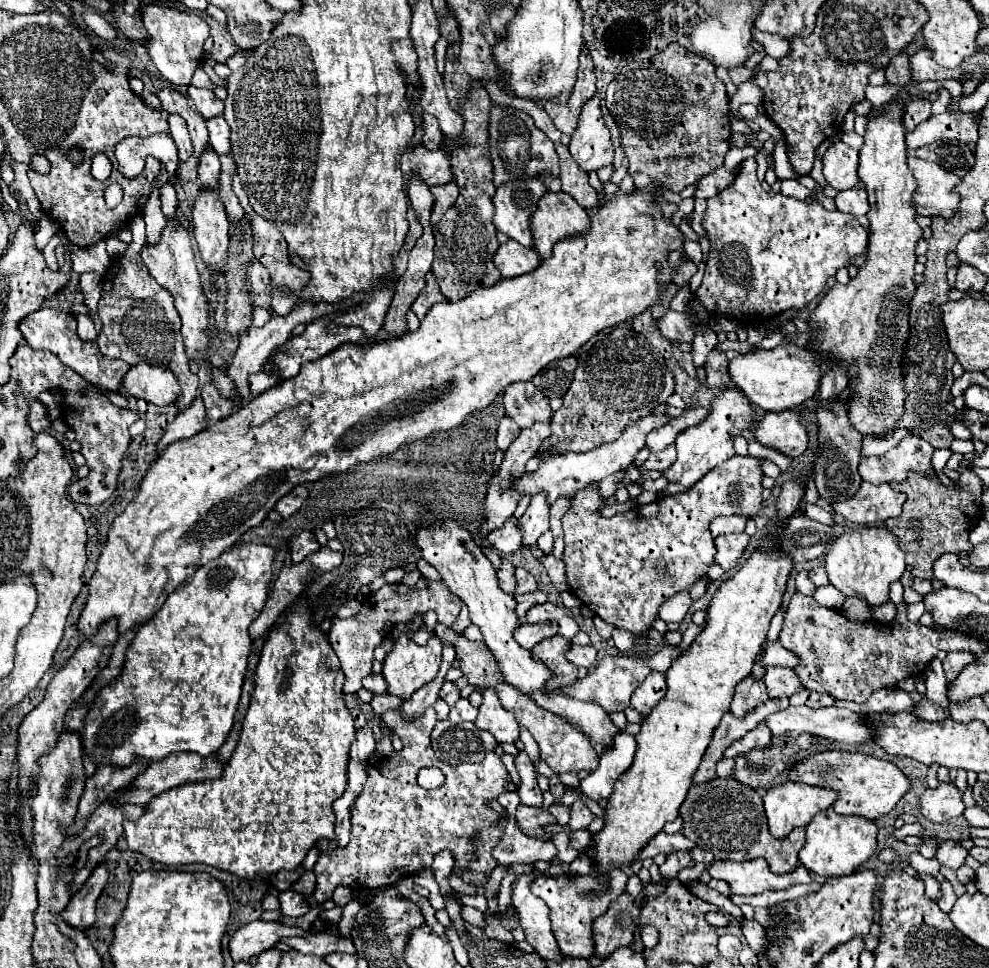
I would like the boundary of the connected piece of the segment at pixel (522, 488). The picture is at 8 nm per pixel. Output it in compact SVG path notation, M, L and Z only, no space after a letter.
M649 414L641 420L637 420L633 426L629 426L629 430L625 430L625 434L621 434L619 440L615 440L611 444L603 444L603 446L599 446L595 450L589 450L585 454L583 452L581 454L563 454L563 456L557 456L553 460L541 462L537 472L525 472L523 476L513 480L511 484L521 496L529 496L529 498L533 498L539 492L547 492L547 504L549 506L559 498L569 498L571 500L579 490L585 490L587 486L597 484L603 478L625 470L631 464L633 456L645 446L645 436L653 428L665 426L665 422L669 422L669 420L671 420L669 414Z

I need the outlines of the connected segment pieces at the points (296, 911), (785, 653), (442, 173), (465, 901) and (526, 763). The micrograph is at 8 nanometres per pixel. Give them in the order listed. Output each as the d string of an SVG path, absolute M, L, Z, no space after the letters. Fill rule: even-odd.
M285 890L279 894L279 900L281 900L281 912L285 916L299 918L309 912L309 902L307 902L305 894L299 894L295 890Z
M769 642L763 648L763 656L761 656L761 668L769 668L769 666L783 666L783 668L793 668L797 664L797 656L791 654L789 650L785 650L783 646L779 646L779 642Z
M415 146L401 156L401 170L405 180L411 172L419 172L429 186L443 186L453 182L453 172L447 156L441 150L427 150L425 146Z
M483 894L474 896L463 895L459 901L465 906L470 906L481 911L483 914L487 911L487 899Z
M519 752L517 770L521 776L521 786L517 788L517 794L521 798L521 806L543 808L543 792L537 786L537 774L533 774L533 766L531 766L527 752Z

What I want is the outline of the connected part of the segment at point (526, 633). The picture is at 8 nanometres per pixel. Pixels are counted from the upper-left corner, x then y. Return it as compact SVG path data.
M537 622L537 624L519 624L517 630L513 632L513 638L519 646L523 646L525 650L531 650L533 646L537 646L541 640L551 638L557 634L557 624L553 622Z

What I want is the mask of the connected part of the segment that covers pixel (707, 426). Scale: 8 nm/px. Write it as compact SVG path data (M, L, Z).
M725 388L713 402L709 410L709 418L699 424L697 428L683 430L681 436L677 436L675 446L677 446L677 460L673 466L663 470L663 478L667 478L671 484L679 486L693 486L699 482L711 468L719 466L721 462L729 460L735 456L733 450L733 438L739 436L745 428L751 428L755 422L755 412L749 404L749 400L741 394L737 388Z

